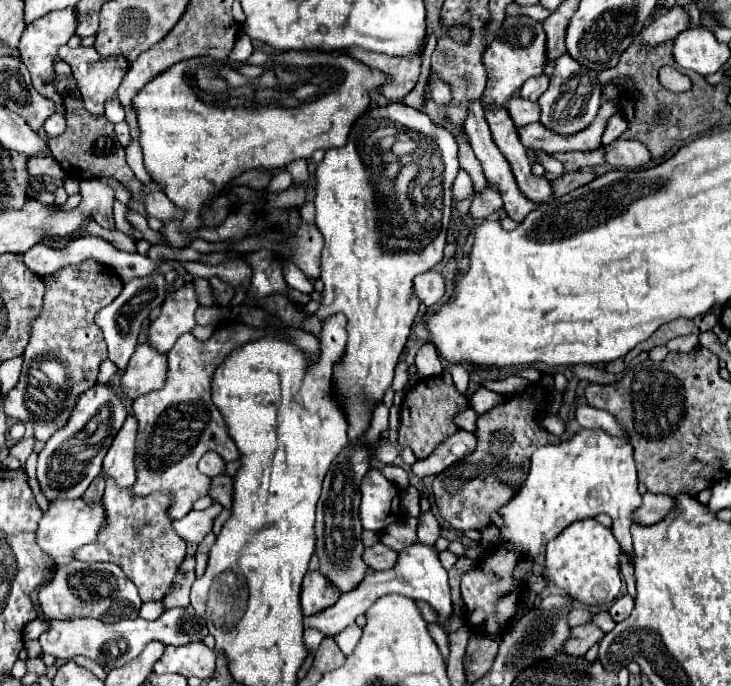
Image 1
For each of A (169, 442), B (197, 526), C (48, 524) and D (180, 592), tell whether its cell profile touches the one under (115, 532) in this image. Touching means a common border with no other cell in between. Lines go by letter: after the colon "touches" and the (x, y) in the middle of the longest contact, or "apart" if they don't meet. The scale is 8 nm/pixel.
A: touches (151, 494)
B: touches (176, 533)
C: touches (97, 534)
D: touches (174, 578)

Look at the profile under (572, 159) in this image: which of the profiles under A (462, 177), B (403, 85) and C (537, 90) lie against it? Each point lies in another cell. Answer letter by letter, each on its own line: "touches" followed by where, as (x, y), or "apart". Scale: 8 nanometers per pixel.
A: apart
B: apart
C: apart

